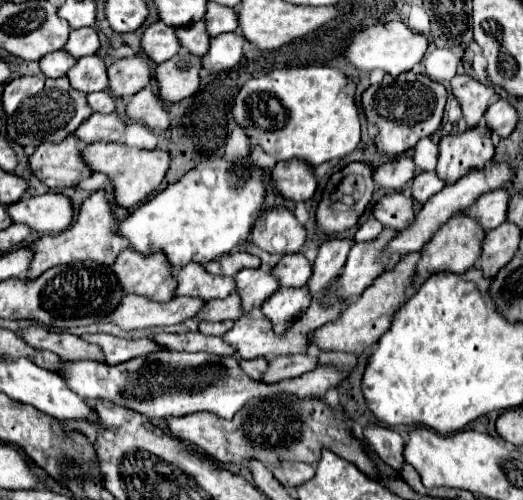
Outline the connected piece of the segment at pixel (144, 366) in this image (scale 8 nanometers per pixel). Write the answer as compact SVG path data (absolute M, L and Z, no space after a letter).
M158 350L148 356L138 356L136 360L128 360L116 366L106 366L96 360L62 360L56 374L66 380L68 388L82 396L84 400L108 400L122 408L132 408L146 418L174 418L186 416L192 412L216 412L218 416L232 418L244 404L256 398L268 396L292 396L300 400L322 400L330 388L338 388L338 384L348 378L350 370L338 368L334 364L318 366L312 372L306 372L296 378L288 378L276 384L262 384L258 380L250 380L246 372L242 372L240 362L234 356L216 356L208 352L176 352L176 350Z

